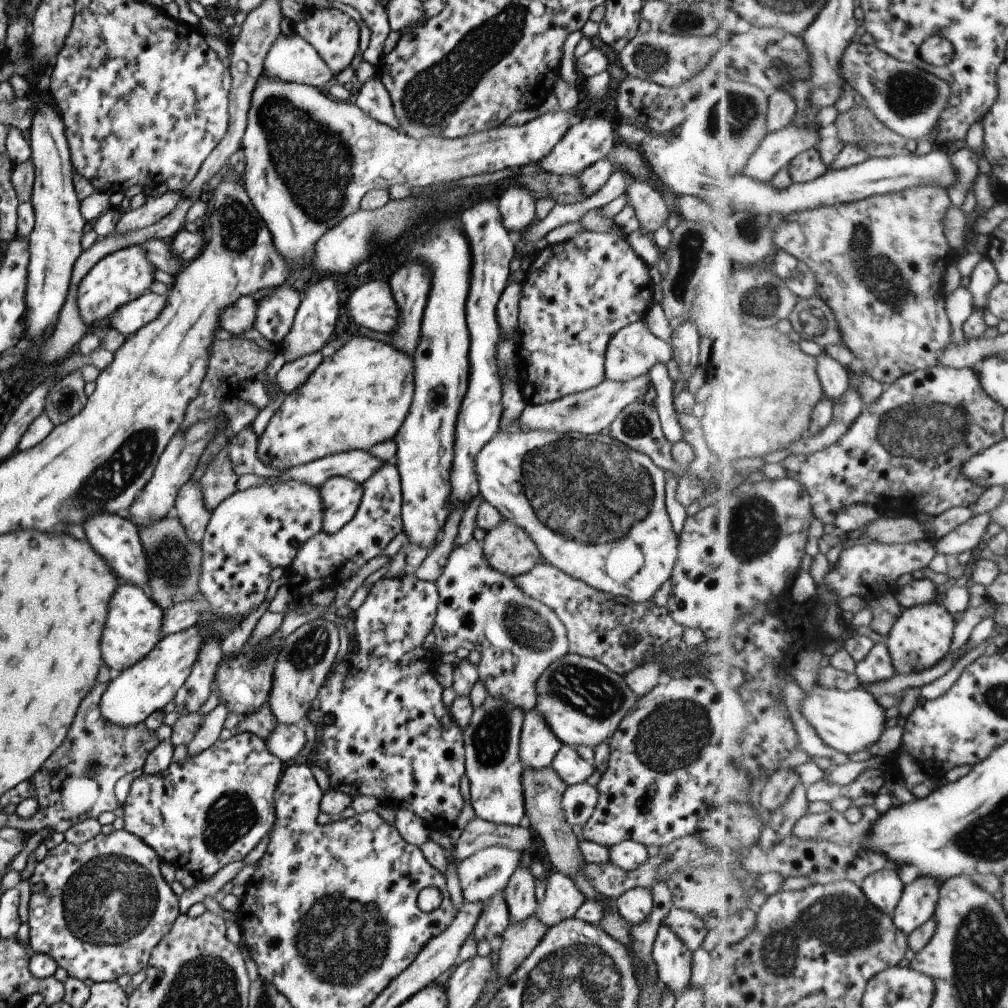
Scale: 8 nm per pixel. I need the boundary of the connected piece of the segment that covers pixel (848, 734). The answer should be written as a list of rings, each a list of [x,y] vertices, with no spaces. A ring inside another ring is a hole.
[[[818,684],[812,692],[806,693],[806,700],[802,702],[802,714],[814,724],[818,734],[830,746],[848,755],[868,750],[882,738],[886,723],[890,719],[886,718],[886,711],[863,687],[845,691]]]

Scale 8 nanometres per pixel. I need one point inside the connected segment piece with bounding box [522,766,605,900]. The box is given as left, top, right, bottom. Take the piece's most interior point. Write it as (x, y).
(543, 789)

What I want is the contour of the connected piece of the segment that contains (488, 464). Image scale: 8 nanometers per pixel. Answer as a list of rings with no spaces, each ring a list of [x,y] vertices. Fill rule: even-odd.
[[[518,422],[506,432],[497,432],[476,456],[479,494],[504,519],[511,520],[531,536],[545,562],[600,592],[624,596],[636,603],[652,599],[656,590],[670,578],[678,558],[679,537],[666,512],[664,472],[649,456],[626,446],[609,433],[578,434],[578,438],[572,438],[542,430],[524,432]]]

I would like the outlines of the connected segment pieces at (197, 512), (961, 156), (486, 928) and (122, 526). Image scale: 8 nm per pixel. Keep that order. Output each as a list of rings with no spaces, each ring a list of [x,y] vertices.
[[[188,480],[180,487],[173,511],[188,538],[194,544],[200,544],[212,516],[212,510],[208,510],[202,502],[200,480]]]
[[[960,148],[952,154],[952,160],[958,173],[956,184],[952,187],[952,202],[955,206],[962,206],[968,192],[976,192],[978,178],[982,176],[980,154],[972,148]]]
[[[500,890],[484,902],[484,910],[476,920],[473,930],[477,943],[484,938],[490,941],[498,935],[503,936],[504,930],[508,928],[510,912],[504,897],[505,894]]]
[[[98,512],[94,516],[88,516],[84,530],[88,544],[94,548],[94,552],[104,558],[104,562],[112,568],[112,572],[120,577],[120,580],[134,582],[137,587],[148,583],[147,556],[144,554],[143,544],[139,537],[139,528],[132,524],[132,520],[120,517],[118,514]]]

